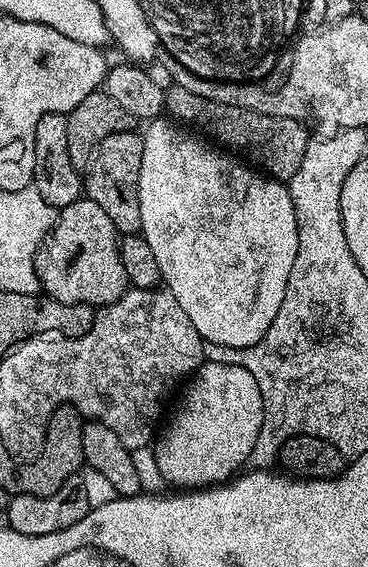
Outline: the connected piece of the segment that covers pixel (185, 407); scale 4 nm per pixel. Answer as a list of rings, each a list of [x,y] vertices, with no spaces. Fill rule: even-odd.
[[[205,360],[184,385],[180,396],[181,405],[174,410],[173,417],[171,412],[168,417],[169,425],[167,420],[164,425],[165,433],[163,428],[153,448],[153,458],[157,463],[162,481],[166,485],[174,484],[172,487],[177,490],[200,490],[236,477],[249,464],[249,455],[255,446],[255,438],[259,438],[259,430],[263,426],[265,417],[263,394],[251,370],[247,370],[242,364]]]

